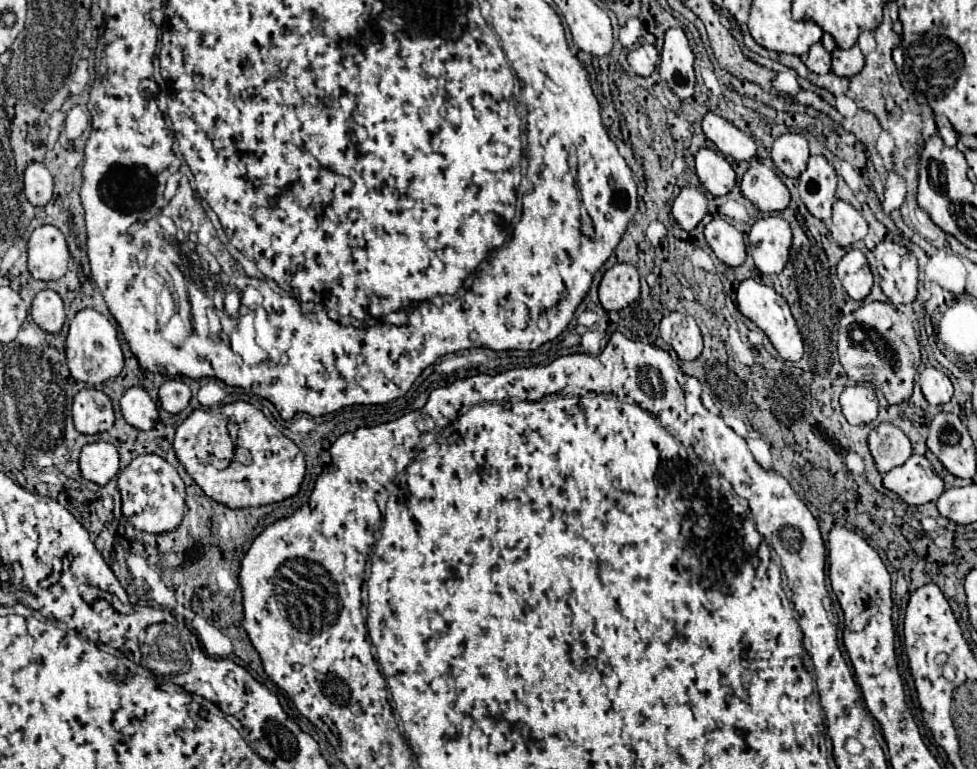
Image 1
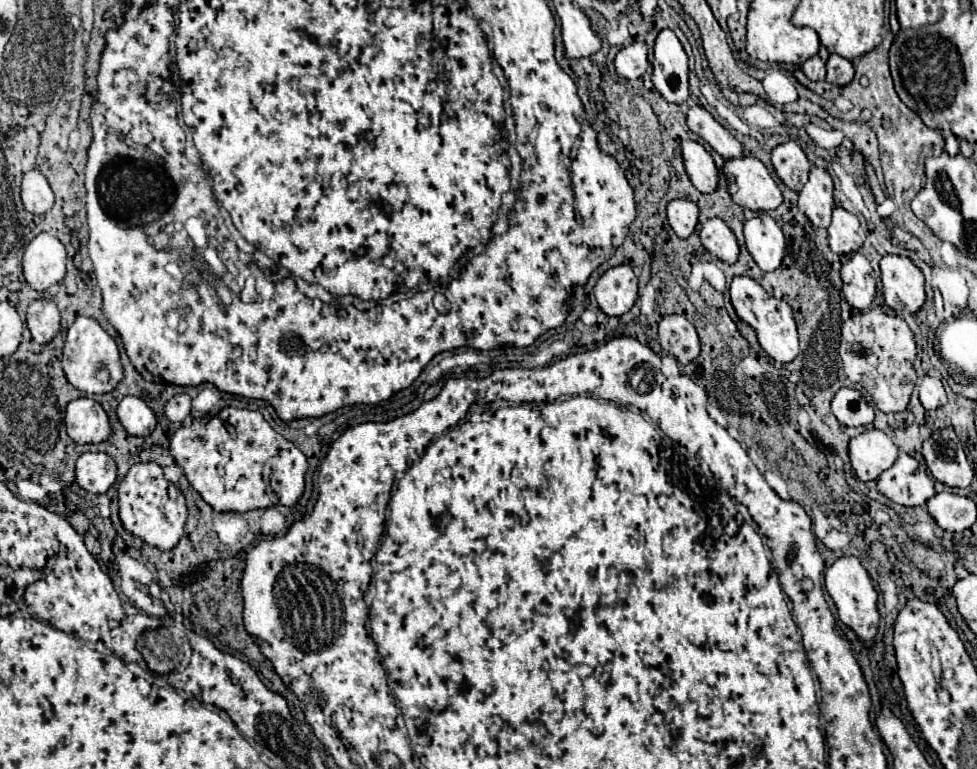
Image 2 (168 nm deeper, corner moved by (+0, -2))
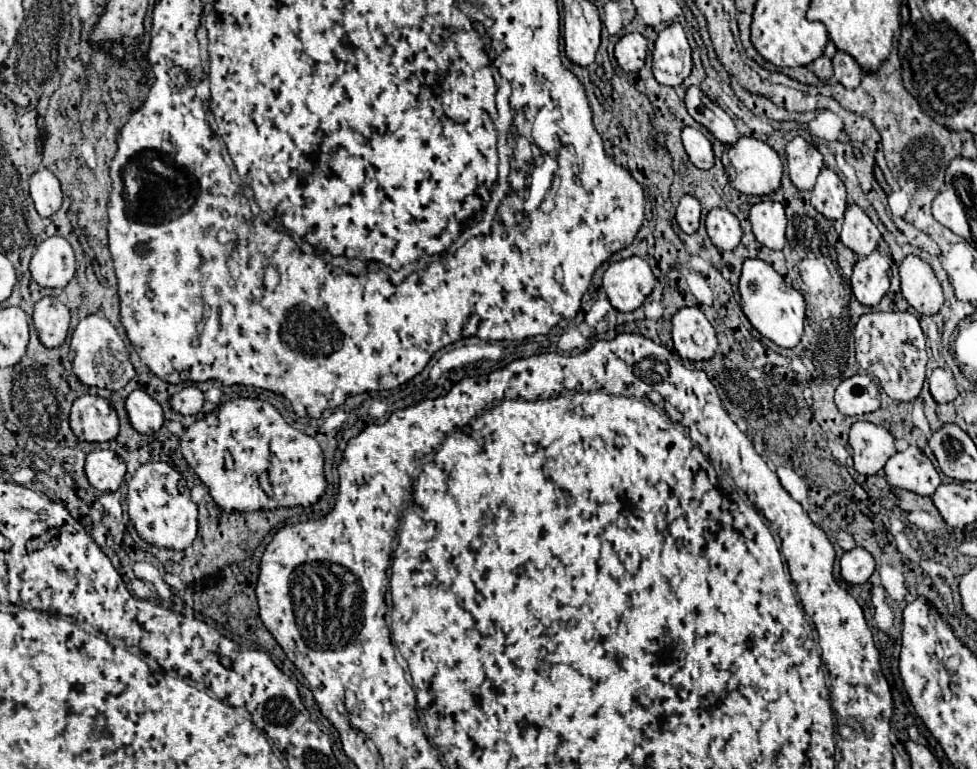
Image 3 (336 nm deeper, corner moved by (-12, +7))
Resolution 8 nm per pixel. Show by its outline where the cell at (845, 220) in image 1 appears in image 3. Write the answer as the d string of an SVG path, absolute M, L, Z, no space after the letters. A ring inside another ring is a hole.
M848 205L844 213L840 239L846 247L850 247L858 255L870 255L880 239L878 227L870 221L870 217L858 205Z

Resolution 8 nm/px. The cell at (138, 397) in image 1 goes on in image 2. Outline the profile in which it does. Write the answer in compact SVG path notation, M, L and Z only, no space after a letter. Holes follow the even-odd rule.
M124 396L118 404L118 420L132 436L148 436L156 428L156 416L144 400L136 396Z

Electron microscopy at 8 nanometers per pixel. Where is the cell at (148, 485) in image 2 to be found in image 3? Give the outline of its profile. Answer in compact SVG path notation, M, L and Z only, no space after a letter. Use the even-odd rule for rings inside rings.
M144 463L128 481L128 515L142 539L168 549L186 549L196 539L198 505L190 499L184 477L168 463Z

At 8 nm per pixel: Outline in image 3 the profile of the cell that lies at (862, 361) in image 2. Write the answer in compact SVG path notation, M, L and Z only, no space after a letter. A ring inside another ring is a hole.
M872 311L858 319L854 329L856 361L880 381L880 387L894 401L914 401L920 395L926 373L926 337L918 319L902 311Z

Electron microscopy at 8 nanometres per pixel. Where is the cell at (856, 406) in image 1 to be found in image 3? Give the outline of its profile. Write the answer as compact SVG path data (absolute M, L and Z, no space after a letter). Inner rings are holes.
M854 375L838 385L834 401L842 415L860 417L880 409L880 391L872 377Z

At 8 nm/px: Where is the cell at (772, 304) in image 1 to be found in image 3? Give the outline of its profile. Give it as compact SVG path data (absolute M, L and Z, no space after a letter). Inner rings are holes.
M746 259L740 275L740 295L742 311L764 337L774 341L778 347L792 349L800 343L804 335L804 297L762 259Z

